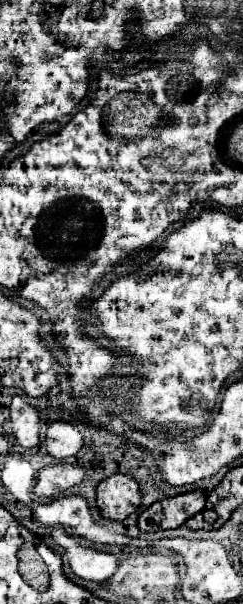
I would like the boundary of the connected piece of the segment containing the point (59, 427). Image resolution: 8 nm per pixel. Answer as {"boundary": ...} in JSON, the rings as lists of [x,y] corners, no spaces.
{"boundary":[[[52,422],[46,430],[44,442],[46,442],[48,454],[58,460],[74,458],[84,444],[80,430],[68,422]]]}

